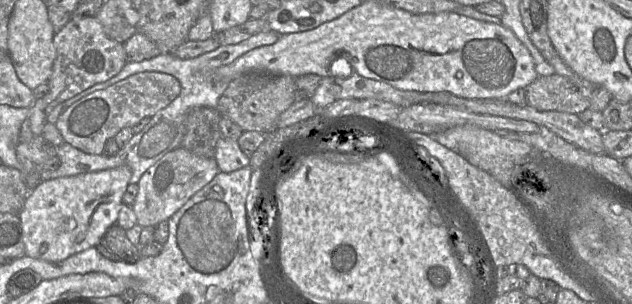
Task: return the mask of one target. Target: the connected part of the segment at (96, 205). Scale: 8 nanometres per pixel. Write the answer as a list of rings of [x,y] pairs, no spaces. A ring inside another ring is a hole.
[[[122,165],[113,169],[43,180],[33,191],[29,191],[24,206],[18,214],[25,255],[49,262],[58,262],[90,247],[96,247],[106,230],[117,223],[123,204],[123,195],[130,183],[131,175],[131,169]]]

